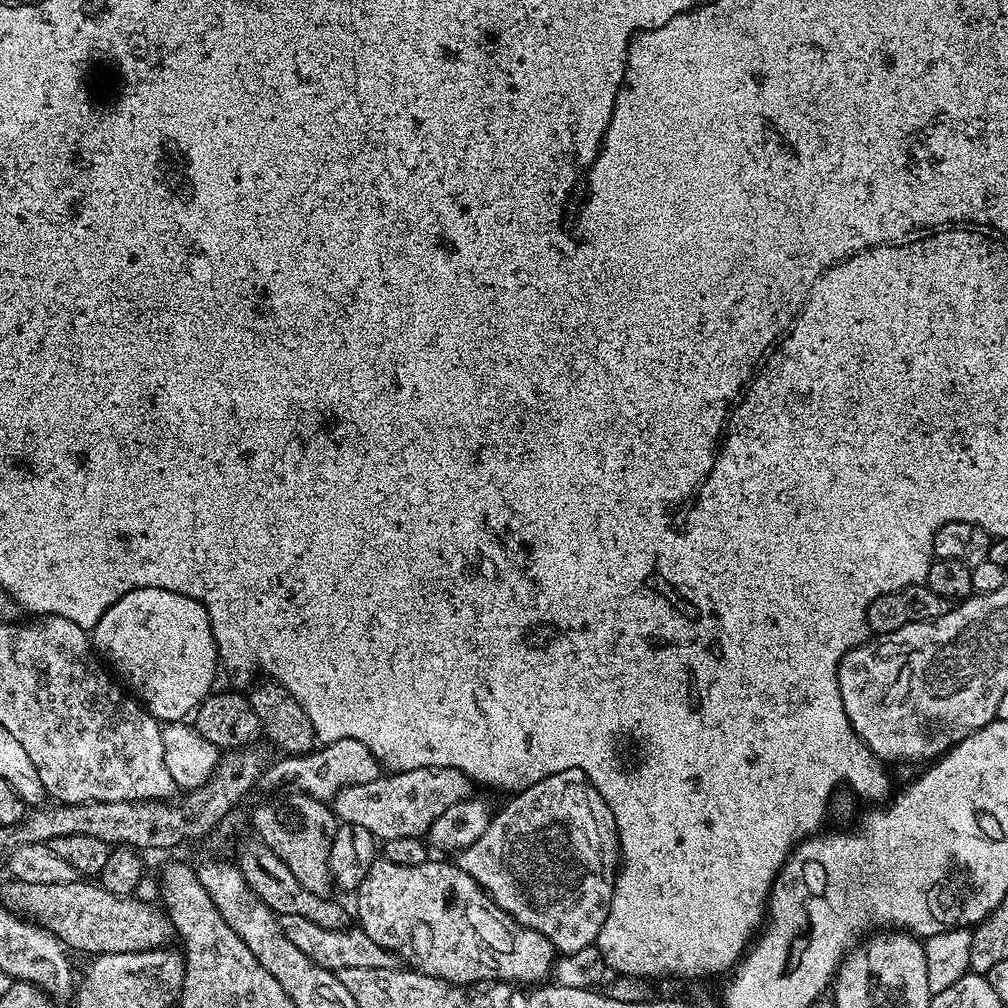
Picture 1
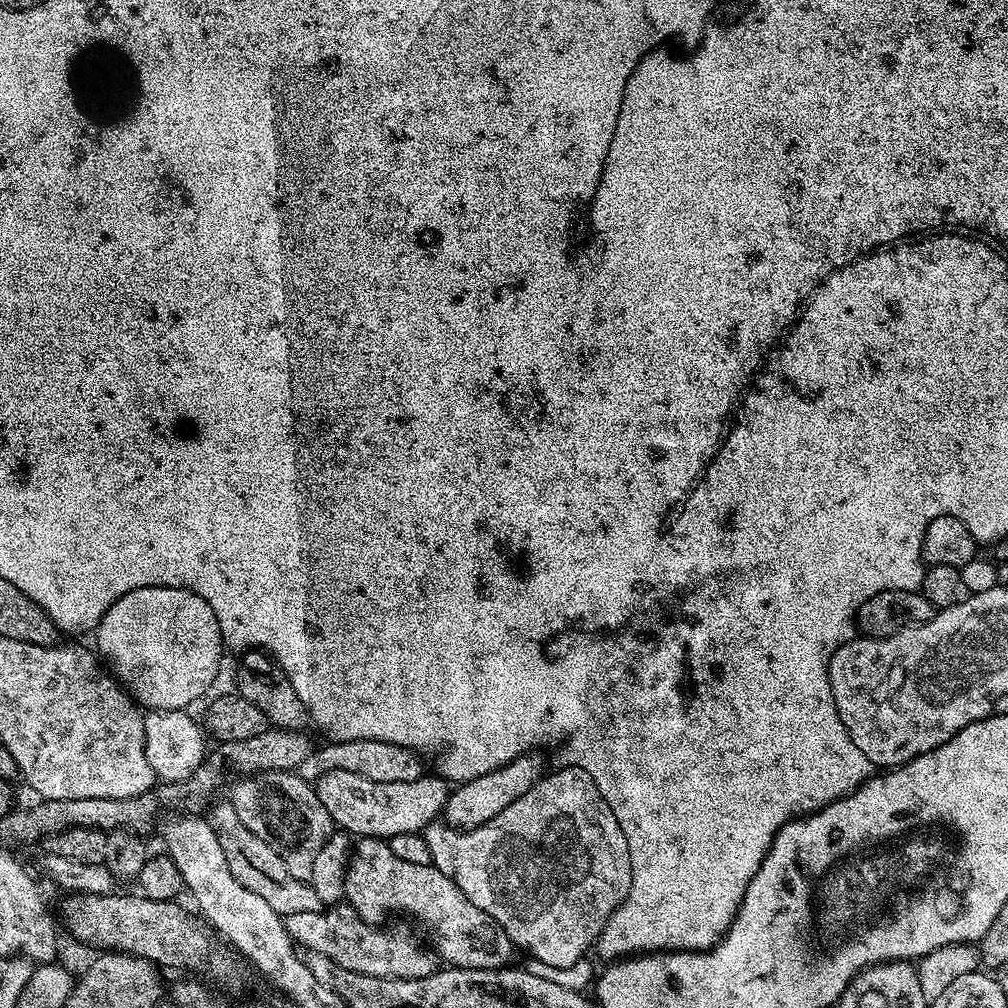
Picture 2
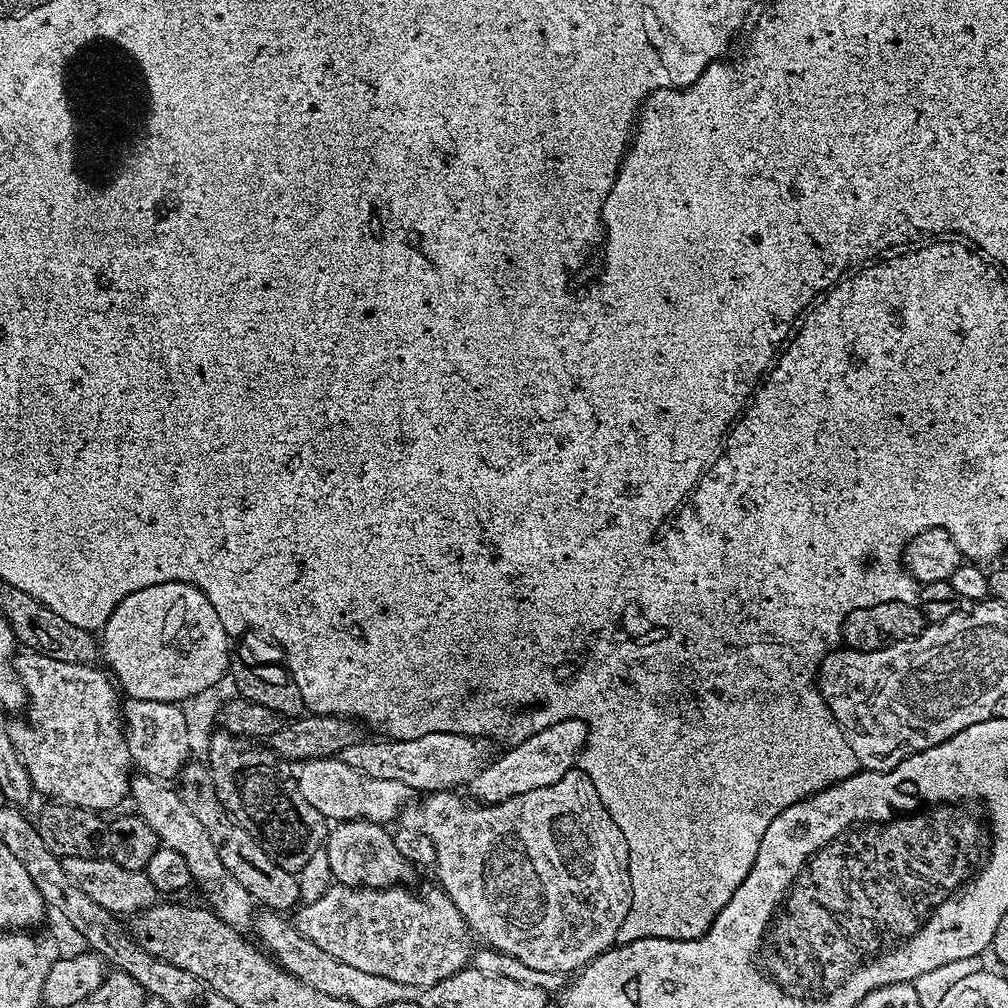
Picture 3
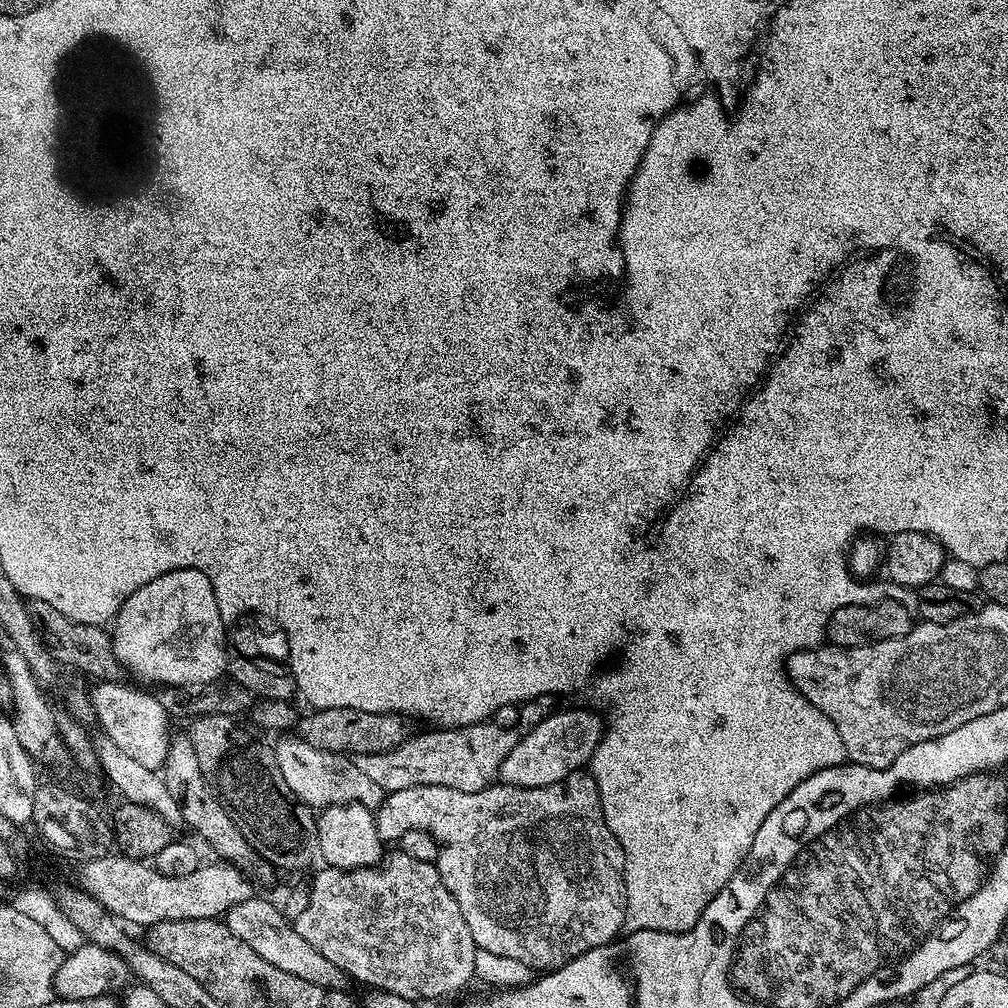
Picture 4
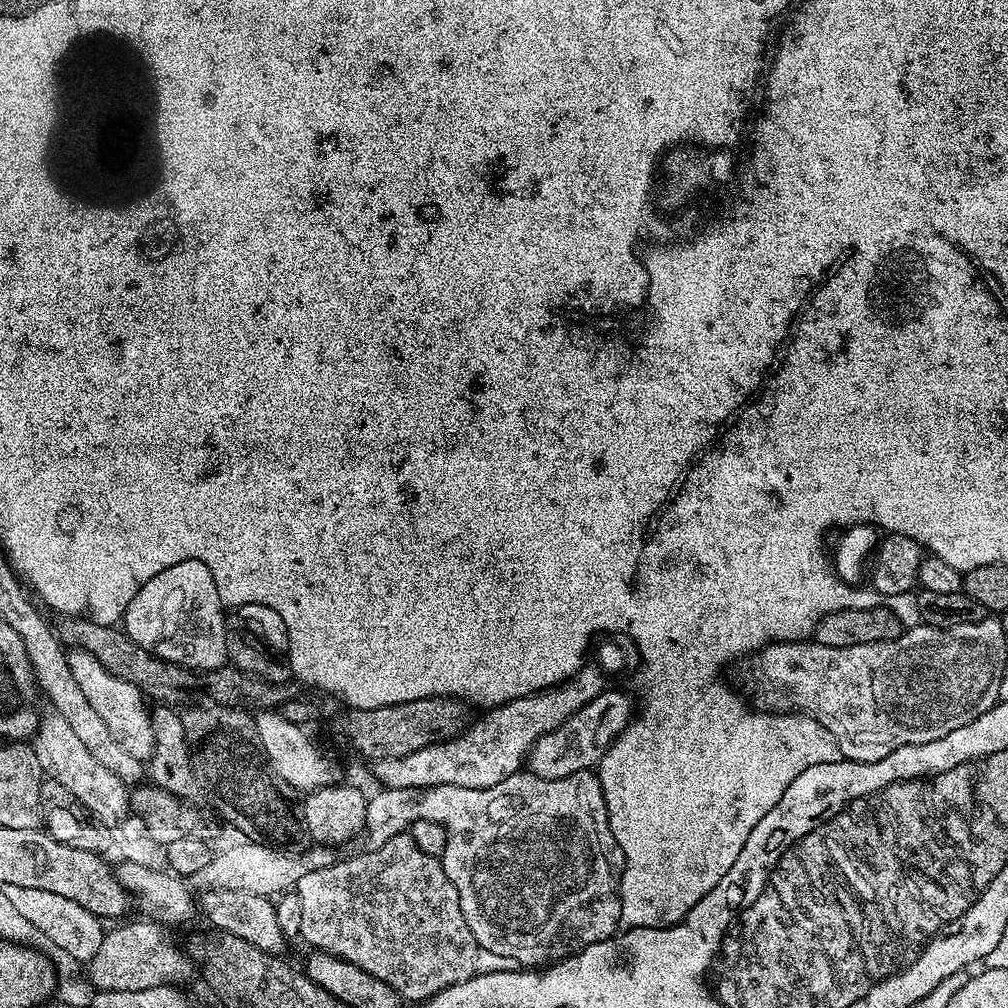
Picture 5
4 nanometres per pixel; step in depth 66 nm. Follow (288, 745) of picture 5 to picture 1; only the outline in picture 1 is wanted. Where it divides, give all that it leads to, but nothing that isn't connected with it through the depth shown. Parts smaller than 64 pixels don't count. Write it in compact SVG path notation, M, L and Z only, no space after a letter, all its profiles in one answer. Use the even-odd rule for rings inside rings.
M415 768L405 772L382 774L374 782L343 788L336 795L334 811L337 821L362 826L362 830L370 830L380 842L396 838L423 837L438 818L438 814L442 814L449 806L454 806L454 802L469 799L473 795L472 788L474 789L473 781L453 768Z

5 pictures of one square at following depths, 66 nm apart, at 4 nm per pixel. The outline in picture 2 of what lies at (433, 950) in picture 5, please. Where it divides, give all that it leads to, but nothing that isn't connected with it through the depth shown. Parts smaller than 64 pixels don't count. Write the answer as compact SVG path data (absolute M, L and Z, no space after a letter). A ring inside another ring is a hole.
M337 902L323 912L290 914L283 917L283 922L301 949L324 954L358 974L370 974L374 978L426 978L438 968L433 949L425 941L424 945L410 929L387 932L387 927L367 924L347 902Z

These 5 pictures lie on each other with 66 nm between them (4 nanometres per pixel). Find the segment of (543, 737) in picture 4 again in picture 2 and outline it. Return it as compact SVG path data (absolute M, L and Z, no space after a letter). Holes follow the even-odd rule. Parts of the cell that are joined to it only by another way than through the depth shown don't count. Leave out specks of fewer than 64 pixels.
M543 755L519 756L514 762L498 770L492 770L490 774L482 774L482 778L466 780L453 787L449 791L448 801L444 804L442 816L445 823L451 828L467 830L490 822L494 814L502 814L502 810L506 810L510 802L518 802L518 798L522 798L522 794L526 794L526 790L530 790L530 786L537 784L540 777L545 775L546 767L544 768L544 760L540 756Z

